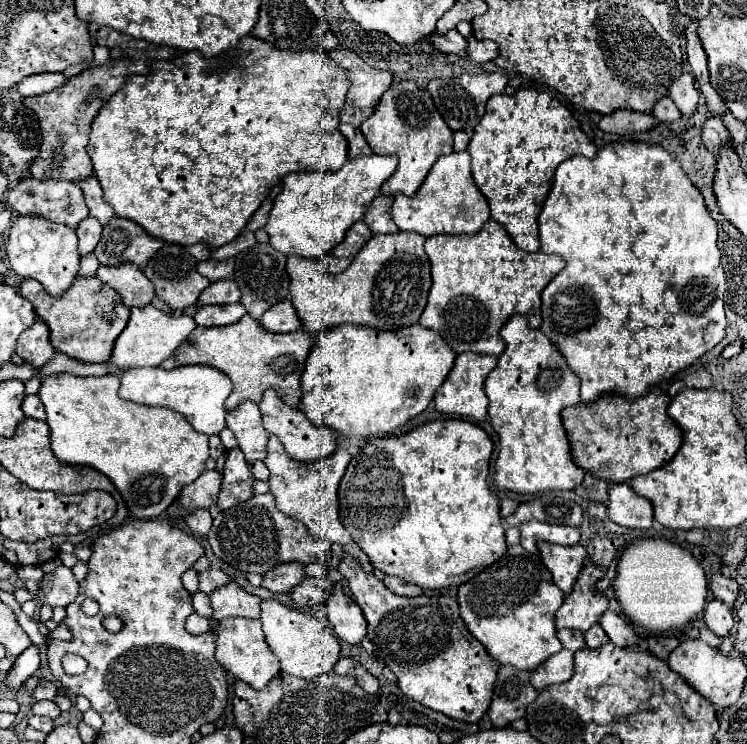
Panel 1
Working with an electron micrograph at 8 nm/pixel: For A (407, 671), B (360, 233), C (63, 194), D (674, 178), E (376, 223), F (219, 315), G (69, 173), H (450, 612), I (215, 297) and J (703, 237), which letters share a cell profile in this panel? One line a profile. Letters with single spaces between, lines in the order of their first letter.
A H
B
C
D J
E
F
G
I

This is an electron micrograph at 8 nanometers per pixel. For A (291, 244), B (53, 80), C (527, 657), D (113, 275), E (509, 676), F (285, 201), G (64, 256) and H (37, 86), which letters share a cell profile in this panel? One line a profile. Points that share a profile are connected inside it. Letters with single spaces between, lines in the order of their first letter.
A F
B H
C
D
E
G

